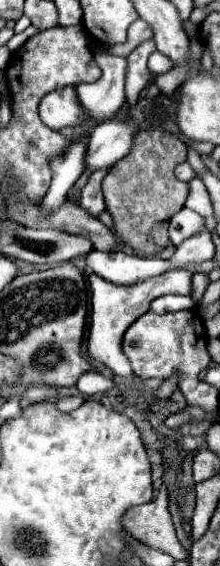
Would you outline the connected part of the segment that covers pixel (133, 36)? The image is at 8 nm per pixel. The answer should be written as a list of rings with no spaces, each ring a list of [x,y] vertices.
[[[138,18],[128,28],[128,40],[123,44],[105,45],[99,52],[105,52],[114,56],[127,57],[140,43],[151,39],[153,31],[141,18]]]

